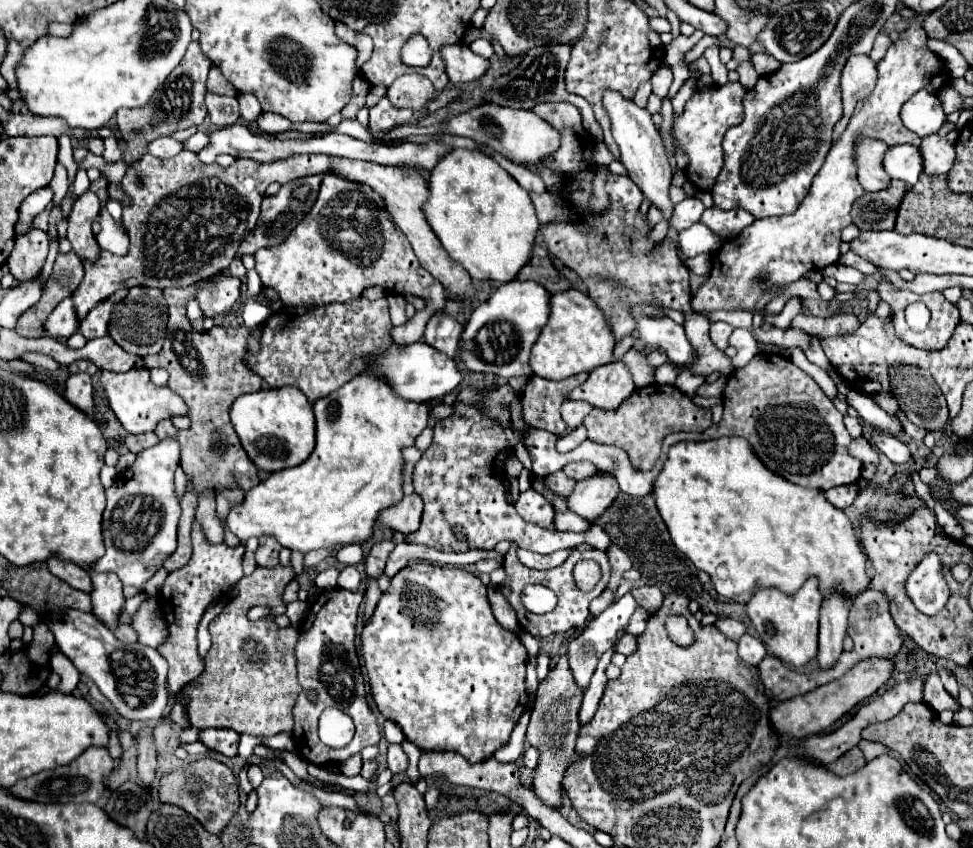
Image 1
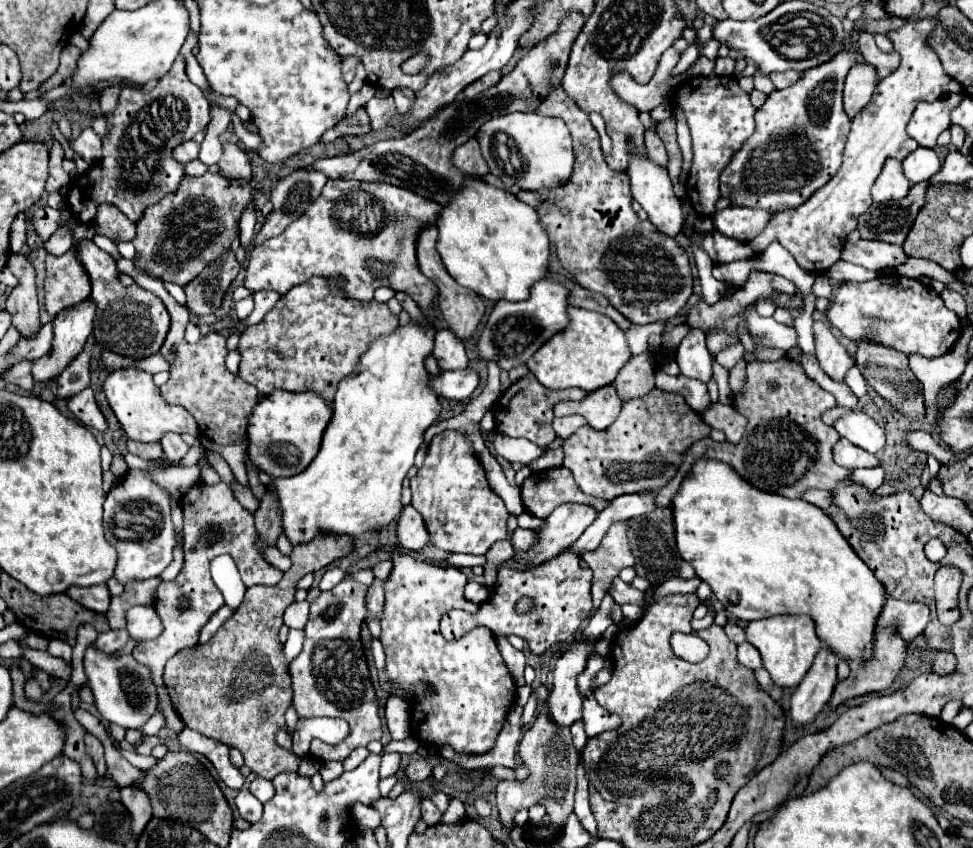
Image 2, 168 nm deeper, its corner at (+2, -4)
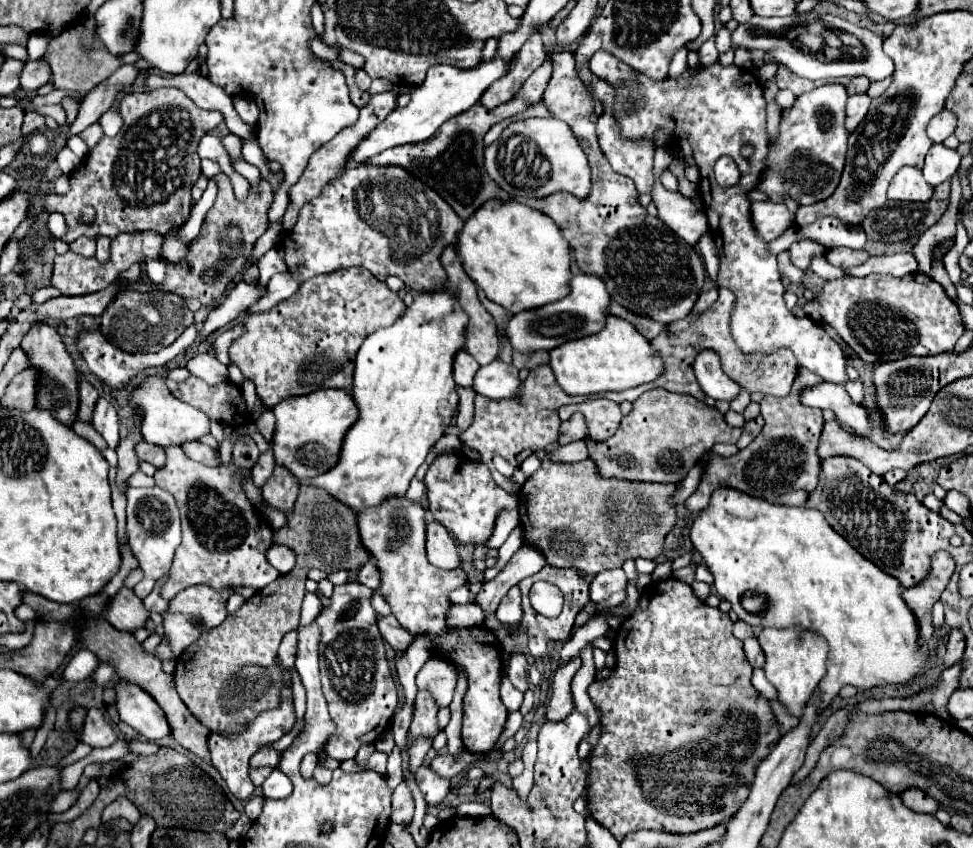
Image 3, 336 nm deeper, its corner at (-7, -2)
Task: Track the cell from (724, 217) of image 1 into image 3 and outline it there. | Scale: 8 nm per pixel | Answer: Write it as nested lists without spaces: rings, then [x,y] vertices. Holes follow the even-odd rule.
[[[761,201],[761,203],[751,203],[751,223],[757,235],[761,235],[763,241],[773,241],[777,239],[791,221],[791,213],[783,203],[771,203],[771,201]]]

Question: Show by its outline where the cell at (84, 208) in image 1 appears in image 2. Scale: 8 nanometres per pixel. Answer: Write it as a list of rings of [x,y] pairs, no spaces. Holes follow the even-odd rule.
[[[86,239],[78,243],[74,249],[92,281],[90,299],[96,305],[92,335],[96,343],[102,345],[106,351],[132,357],[136,361],[158,353],[170,329],[170,315],[164,303],[156,295],[144,291],[138,285],[130,285],[130,287],[122,285],[122,281],[118,279],[118,271],[108,271],[108,269],[116,269],[116,261],[100,247],[96,247],[92,241]]]

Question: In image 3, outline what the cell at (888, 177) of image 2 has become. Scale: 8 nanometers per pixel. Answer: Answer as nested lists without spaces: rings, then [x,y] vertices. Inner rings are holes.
[[[901,167],[887,191],[887,197],[897,201],[927,201],[931,195],[933,187],[925,183],[921,171],[915,167]]]

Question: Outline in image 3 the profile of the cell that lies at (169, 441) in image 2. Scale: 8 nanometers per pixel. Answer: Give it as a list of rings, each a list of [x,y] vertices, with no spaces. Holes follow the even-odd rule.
[[[191,441],[191,443],[183,443],[183,453],[193,459],[193,461],[199,461],[199,463],[205,463],[205,465],[215,465],[215,451],[199,441]]]

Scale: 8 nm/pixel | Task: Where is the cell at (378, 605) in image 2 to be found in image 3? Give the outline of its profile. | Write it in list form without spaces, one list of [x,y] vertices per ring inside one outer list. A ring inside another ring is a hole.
[[[377,615],[377,627],[383,635],[383,639],[395,649],[395,651],[403,651],[407,649],[407,645],[413,641],[411,635],[399,625],[399,621],[393,615]]]

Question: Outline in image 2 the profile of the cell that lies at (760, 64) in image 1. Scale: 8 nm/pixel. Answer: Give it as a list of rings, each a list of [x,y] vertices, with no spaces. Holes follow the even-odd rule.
[[[792,71],[792,73],[772,73],[770,79],[776,85],[776,89],[784,89],[784,87],[794,85],[800,79],[800,75],[796,71]]]

